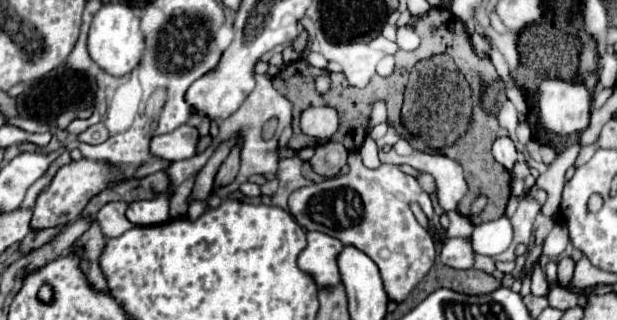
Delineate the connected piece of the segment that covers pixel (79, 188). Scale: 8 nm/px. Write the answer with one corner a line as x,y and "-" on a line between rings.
81,158
81,160
73,160
71,164
61,166
51,184
39,192
37,202
33,206
33,218
31,218
31,230
39,232
45,228
55,228
55,226
67,226
71,222
75,222
77,218
81,218
83,208
87,206
87,202
97,196
99,192
103,192
105,188
125,182
125,174
115,166
115,164
107,164
105,160
91,160
91,158

